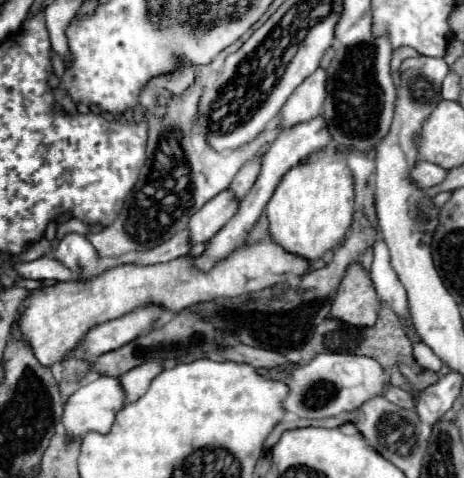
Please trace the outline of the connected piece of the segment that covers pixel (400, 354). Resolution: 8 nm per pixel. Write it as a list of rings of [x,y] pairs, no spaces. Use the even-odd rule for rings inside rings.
[[[381,303],[379,319],[377,319],[377,323],[375,323],[371,329],[351,327],[351,325],[339,323],[339,321],[335,321],[335,319],[325,319],[325,321],[313,331],[313,337],[307,341],[307,345],[301,349],[301,357],[303,357],[303,361],[309,361],[309,359],[313,359],[317,353],[323,353],[323,351],[367,355],[367,357],[373,357],[375,361],[379,361],[379,365],[381,365],[385,371],[389,371],[391,367],[399,367],[399,371],[403,373],[403,377],[409,379],[409,383],[411,383],[411,389],[409,389],[411,395],[423,391],[425,387],[429,387],[431,383],[435,383],[435,381],[439,379],[437,373],[425,371],[423,367],[417,365],[417,361],[413,359],[413,353],[411,353],[413,349],[411,349],[411,341],[409,341],[407,333],[403,333],[401,323],[399,323],[399,327],[397,327],[395,313],[393,313],[393,309],[387,309],[385,303]],[[387,311],[389,311],[389,317],[387,317]]]

